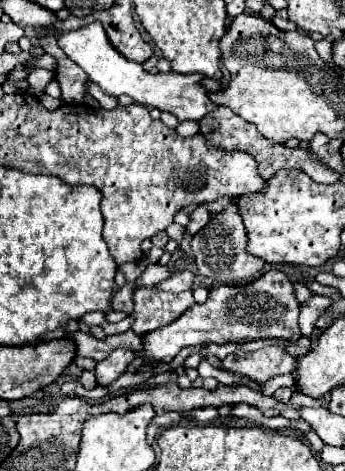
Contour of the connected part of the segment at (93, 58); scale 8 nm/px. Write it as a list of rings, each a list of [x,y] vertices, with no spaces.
[[[93,22],[89,28],[79,28],[75,32],[63,32],[57,36],[61,50],[77,64],[81,66],[89,78],[101,86],[103,92],[111,96],[121,96],[129,94],[137,104],[149,106],[149,108],[159,108],[161,112],[171,112],[177,116],[177,120],[201,120],[209,112],[217,110],[217,104],[209,100],[209,90],[201,84],[205,76],[201,74],[177,74],[177,72],[167,72],[167,74],[151,74],[145,72],[141,64],[135,64],[127,60],[125,56],[117,54],[115,48],[109,44],[105,30],[101,24]]]

